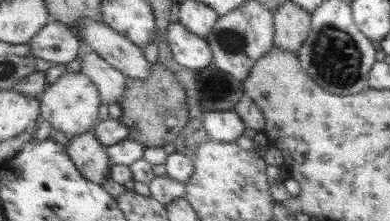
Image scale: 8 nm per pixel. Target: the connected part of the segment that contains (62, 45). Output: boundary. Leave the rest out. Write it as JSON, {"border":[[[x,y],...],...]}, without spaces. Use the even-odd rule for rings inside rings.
{"border":[[[53,19],[32,40],[28,46],[33,56],[53,64],[70,64],[79,58],[82,40],[68,25]]]}

